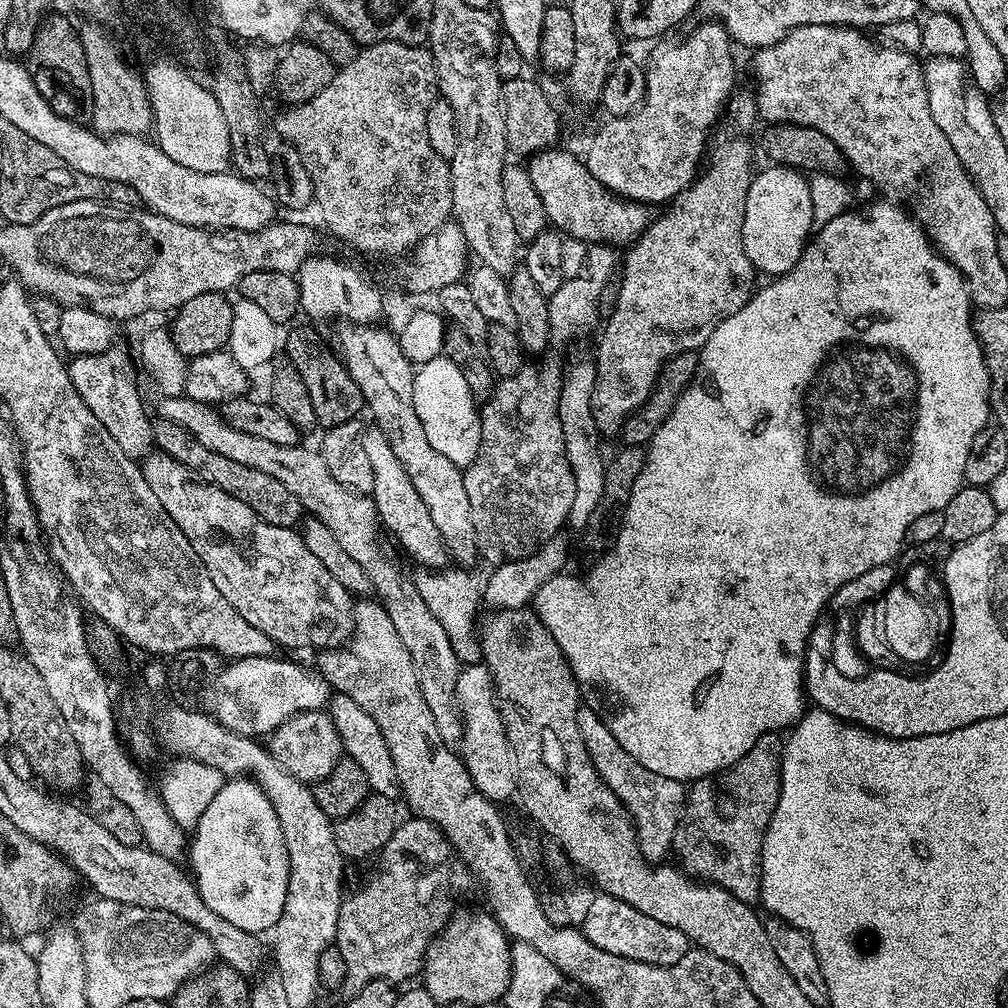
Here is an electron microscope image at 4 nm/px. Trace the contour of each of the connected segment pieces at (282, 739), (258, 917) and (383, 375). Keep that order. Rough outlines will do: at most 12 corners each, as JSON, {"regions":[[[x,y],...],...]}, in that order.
{"regions":[[[327,711],[300,712],[267,737],[268,753],[315,786],[344,747]],[[229,779],[186,856],[214,914],[275,928],[284,826],[253,780]],[[381,326],[338,355],[426,502],[449,557],[478,560],[464,473],[414,410],[414,365]]]}

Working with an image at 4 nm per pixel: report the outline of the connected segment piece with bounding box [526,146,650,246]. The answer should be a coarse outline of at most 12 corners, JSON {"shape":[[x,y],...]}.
{"shape":[[563,147],[527,161],[549,225],[631,245],[649,205],[611,192]]}

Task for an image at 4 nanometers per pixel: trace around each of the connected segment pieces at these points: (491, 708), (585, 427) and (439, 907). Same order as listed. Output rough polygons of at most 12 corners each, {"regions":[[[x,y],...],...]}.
{"regions":[[[483,662],[461,671],[462,759],[474,786],[501,802],[518,762]],[[572,364],[562,376],[560,421],[573,463],[568,524],[587,529],[606,495],[592,417],[596,365]],[[397,823],[341,899],[339,995],[419,977],[474,877],[444,831]]]}

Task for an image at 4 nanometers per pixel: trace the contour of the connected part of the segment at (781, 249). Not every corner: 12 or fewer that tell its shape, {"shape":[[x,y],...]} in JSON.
{"shape":[[757,171],[742,246],[757,273],[790,271],[813,232],[808,176]]}

